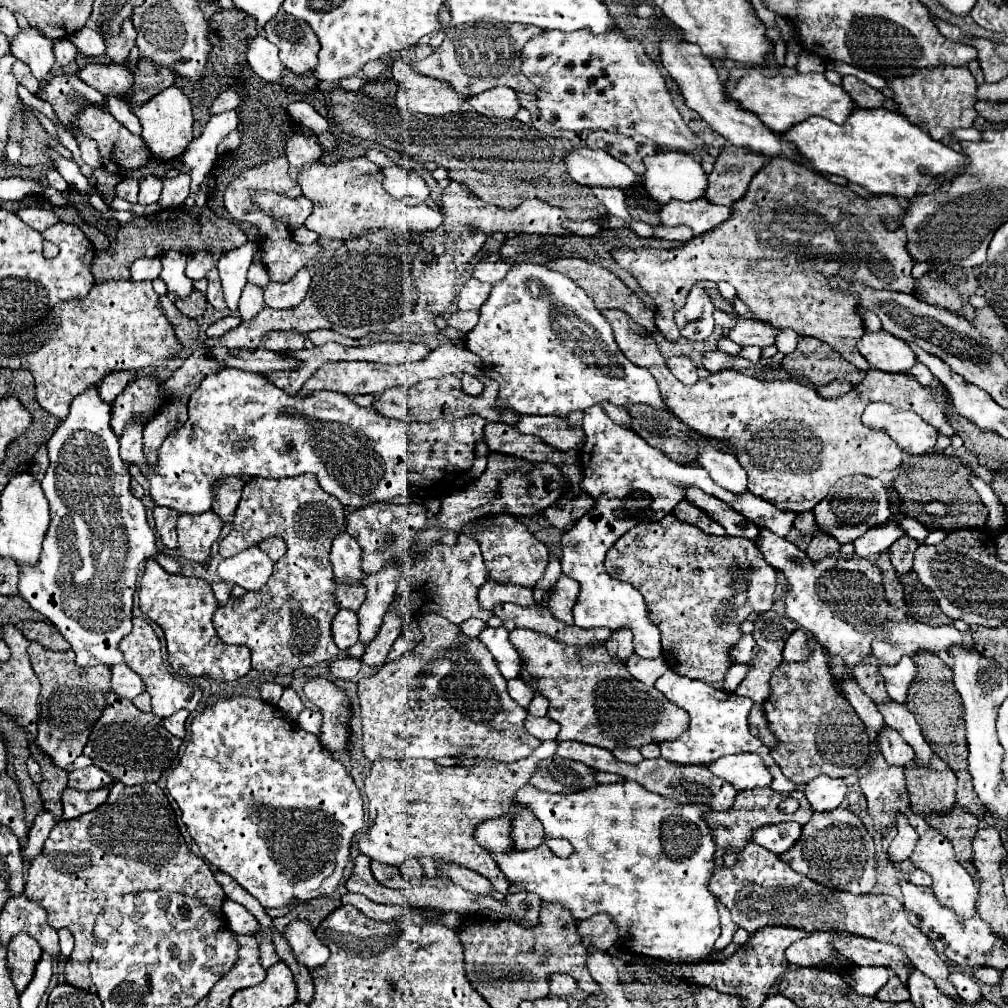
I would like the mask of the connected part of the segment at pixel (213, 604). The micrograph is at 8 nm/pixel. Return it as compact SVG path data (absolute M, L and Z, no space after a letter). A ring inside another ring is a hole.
M147 560L139 580L139 602L141 612L163 628L169 662L173 670L179 670L179 674L211 676L217 682L227 682L249 672L251 668L249 648L227 646L225 642L221 642L213 628L211 618L213 612L217 610L217 600L213 596L209 582L191 576L167 574L157 562Z

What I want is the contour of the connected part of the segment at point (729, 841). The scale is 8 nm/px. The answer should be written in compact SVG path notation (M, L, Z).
M753 788L753 790L745 790L745 792L739 792L737 794L737 800L733 804L731 810L727 812L711 812L707 814L707 822L711 824L713 828L713 834L715 834L715 842L717 842L717 852L715 852L715 864L723 864L723 852L725 848L733 848L735 852L743 850L747 846L747 842L751 840L751 832L759 826L765 826L765 824L781 824L781 822L799 822L801 826L809 822L813 810L805 798L803 792L791 792L791 796L795 800L799 800L799 808L797 812L793 814L785 814L781 812L777 806L779 802L783 800L783 796L779 792L773 792L771 788Z

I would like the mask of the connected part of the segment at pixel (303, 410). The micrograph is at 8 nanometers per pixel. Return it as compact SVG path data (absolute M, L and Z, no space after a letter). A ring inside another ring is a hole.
M225 368L223 372L215 372L215 374L209 374L201 386L191 394L189 398L189 420L185 422L183 428L177 428L171 436L165 438L163 446L159 448L159 464L155 468L149 468L147 466L147 460L143 458L143 436L141 436L141 430L139 428L139 420L133 418L127 422L127 428L123 432L123 436L119 438L119 444L121 444L121 458L125 462L135 462L143 474L149 478L149 484L151 484L151 496L155 500L155 504L159 506L169 506L169 508L175 508L177 512L185 512L185 514L201 514L201 512L207 512L211 510L211 502L213 502L213 492L211 492L211 486L215 484L215 480L221 480L221 478L227 478L227 476L241 476L241 474L247 474L247 476L263 476L263 478L285 478L285 476L299 476L299 474L305 474L305 472L311 472L315 474L315 478L319 480L321 488L335 496L343 506L353 506L353 508L361 508L365 504L371 504L371 502L383 502L391 496L409 496L415 491L420 493L424 498L433 497L433 490L437 494L441 492L447 492L447 482L453 478L453 474L457 472L463 472L465 468L471 468L473 466L473 460L475 460L475 440L479 436L483 436L483 426L485 426L487 420L483 420L481 416L467 416L467 418L461 418L461 420L455 420L455 422L447 422L447 420L433 420L433 422L405 422L405 420L397 420L397 418L385 418L381 416L379 412L375 412L373 408L363 408L363 406L357 406L347 394L339 394L339 392L315 392L313 396L309 398L297 398L297 396L289 396L285 392L279 392L277 386L269 384L267 380L263 380L263 376L255 376L255 374L249 374L249 372L239 372L235 368Z

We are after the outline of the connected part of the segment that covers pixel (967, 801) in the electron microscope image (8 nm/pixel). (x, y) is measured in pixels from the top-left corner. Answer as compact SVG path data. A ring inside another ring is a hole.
M967 770L955 772L955 776L959 778L959 790L957 790L957 804L965 810L969 810L973 816L983 818L987 814L987 810L983 808L979 796L975 796L973 792L973 784L971 784L971 776Z

